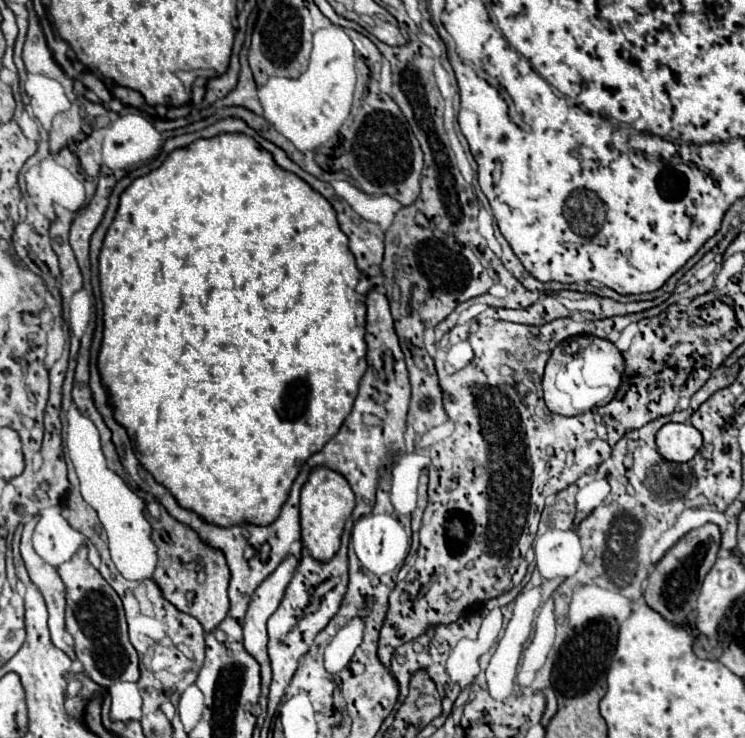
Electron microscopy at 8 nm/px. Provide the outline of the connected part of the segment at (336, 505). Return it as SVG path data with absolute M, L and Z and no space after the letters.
M315 467L309 473L307 483L301 489L301 541L311 551L311 555L319 561L329 561L341 543L343 525L355 509L355 495L347 483L347 479L329 469L329 467Z

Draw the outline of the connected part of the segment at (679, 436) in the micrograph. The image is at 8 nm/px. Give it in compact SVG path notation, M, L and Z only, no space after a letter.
M667 423L657 433L659 453L673 463L691 461L701 449L701 443L701 433L685 423Z

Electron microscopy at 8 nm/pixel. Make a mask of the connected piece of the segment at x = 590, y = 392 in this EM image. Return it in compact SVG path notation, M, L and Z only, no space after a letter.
M573 337L555 347L543 375L545 403L551 413L573 417L607 405L621 383L623 357L617 347L599 337Z

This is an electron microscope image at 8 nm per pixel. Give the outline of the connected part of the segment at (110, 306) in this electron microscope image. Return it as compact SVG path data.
M219 133L211 139L197 139L187 147L175 149L173 153L167 155L167 159L163 161L161 167L153 169L151 173L137 177L123 193L121 193L121 203L117 209L117 215L105 235L101 255L99 255L99 277L101 277L101 297L103 297L103 321L105 321L105 329L103 329L103 345L99 351L99 373L103 377L103 385L107 385L109 391L109 401L115 409L115 419L127 429L135 455L141 461L141 465L155 477L155 481L159 481L161 485L165 485L171 495L179 501L179 505L183 505L185 509L191 509L195 513L199 513L199 517L203 517L205 521L211 521L215 525L223 525L223 527L231 527L231 525L239 525L239 523L255 523L255 525L269 525L277 519L281 505L287 501L291 483L297 477L297 459L309 459L313 453L317 453L319 449L323 449L323 445L339 431L343 419L351 413L353 401L357 397L357 387L359 381L367 369L367 361L365 361L365 351L367 351L367 343L365 343L365 295L355 291L355 285L359 281L361 271L355 265L355 257L349 249L349 241L347 235L341 231L339 223L337 223L337 215L335 209L331 207L331 203L315 189L311 189L311 185L307 185L301 177L297 177L291 171L281 169L273 155L267 149L261 149L259 143L243 133Z

